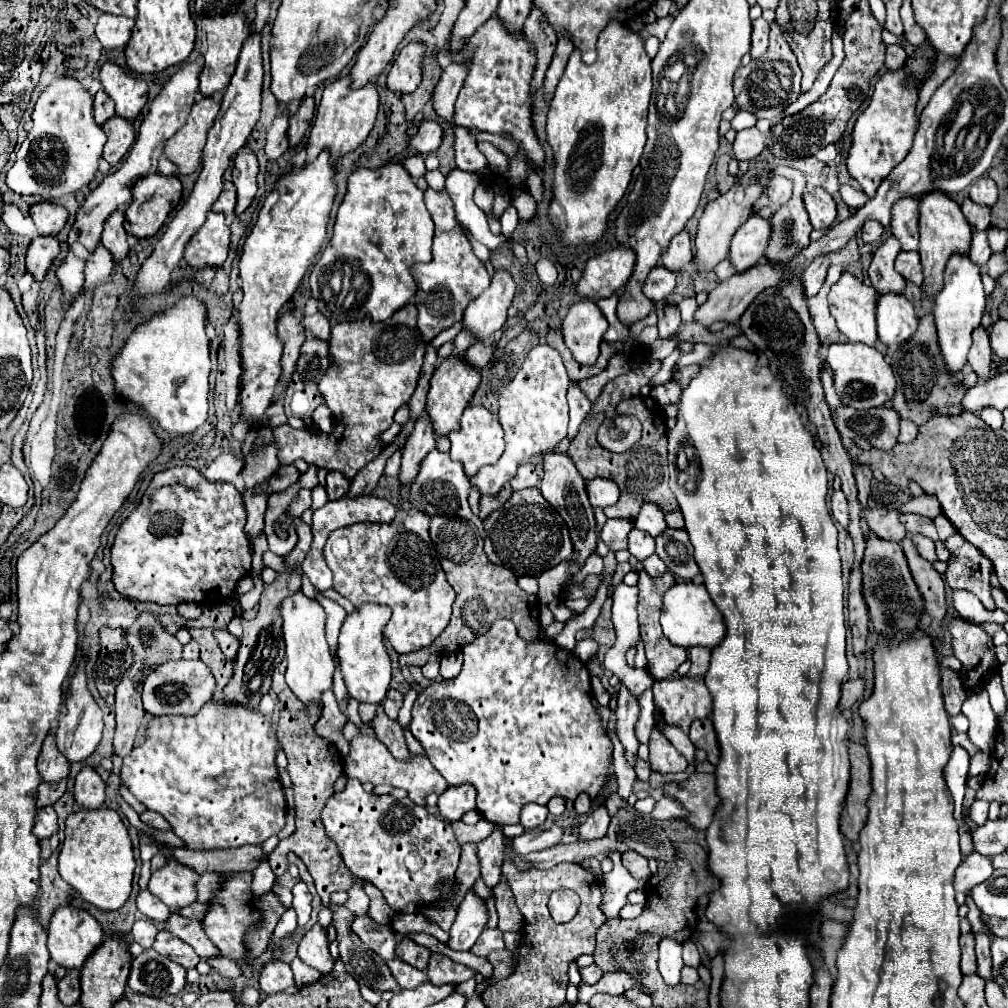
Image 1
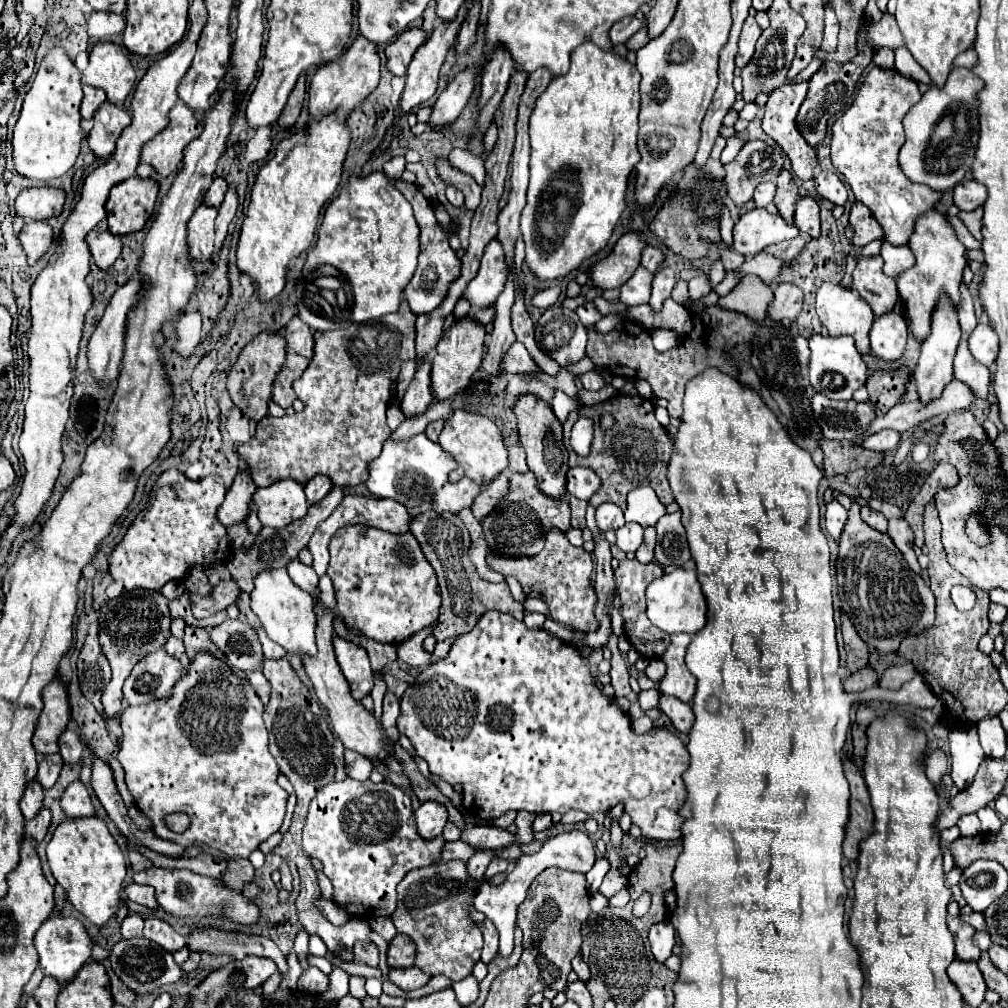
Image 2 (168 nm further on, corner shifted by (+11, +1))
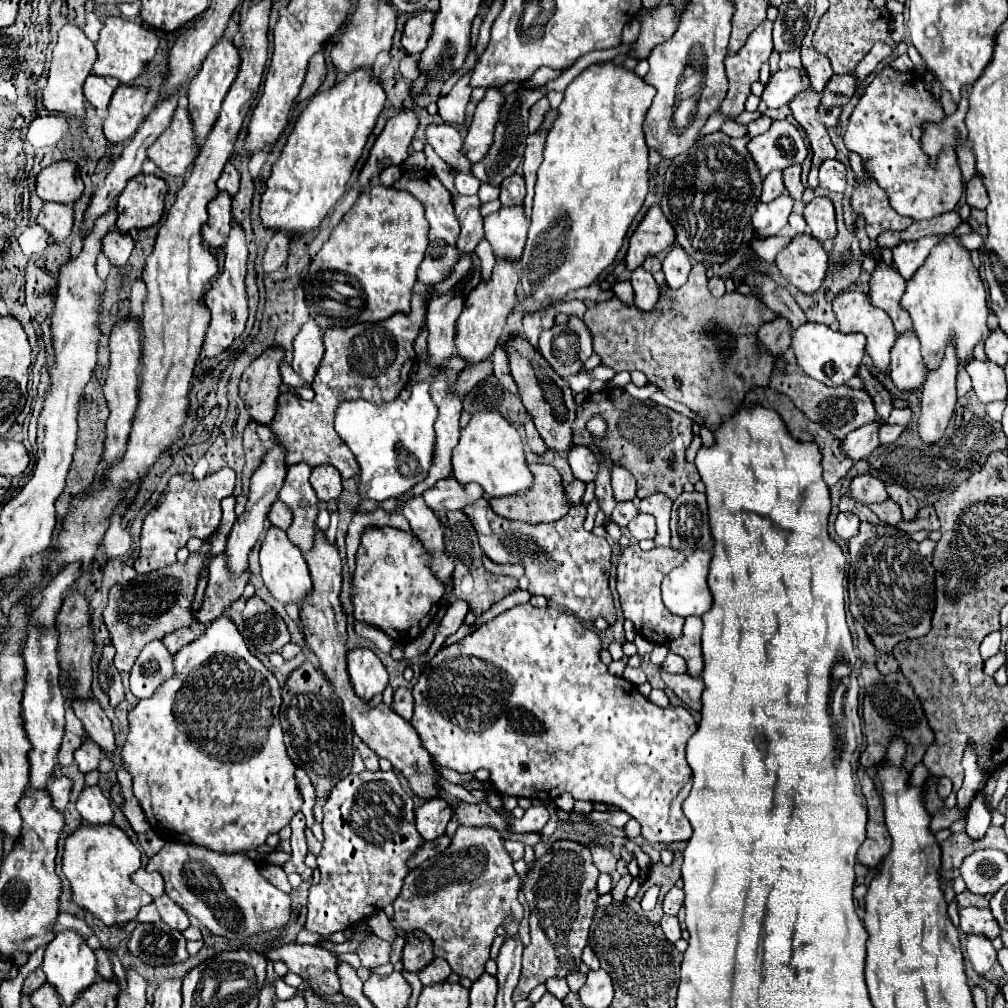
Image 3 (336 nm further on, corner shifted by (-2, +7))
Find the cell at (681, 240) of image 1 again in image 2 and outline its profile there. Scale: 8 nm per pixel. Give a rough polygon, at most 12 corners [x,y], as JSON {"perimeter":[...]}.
{"perimeter":[[652,245],[642,251],[642,265],[656,273],[664,259],[662,251]]}

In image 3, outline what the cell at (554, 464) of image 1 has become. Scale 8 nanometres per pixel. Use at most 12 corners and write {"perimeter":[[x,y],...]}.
{"perimeter":[[525,337],[505,341],[521,401],[547,449],[573,445],[569,383]]}

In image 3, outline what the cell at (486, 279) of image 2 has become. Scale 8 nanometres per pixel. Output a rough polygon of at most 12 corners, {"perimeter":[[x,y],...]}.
{"perimeter":[[523,207],[485,217],[485,239],[501,261],[519,261],[527,241]]}

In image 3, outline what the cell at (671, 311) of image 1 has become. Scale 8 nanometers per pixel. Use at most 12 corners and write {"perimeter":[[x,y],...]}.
{"perimeter":[[679,245],[663,259],[671,289],[679,289],[691,271],[689,255]]}

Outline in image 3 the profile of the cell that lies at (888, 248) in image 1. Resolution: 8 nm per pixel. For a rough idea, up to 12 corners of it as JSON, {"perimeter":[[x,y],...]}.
{"perimeter":[[879,261],[871,273],[871,303],[891,317],[897,333],[909,331],[901,307],[905,279]]}

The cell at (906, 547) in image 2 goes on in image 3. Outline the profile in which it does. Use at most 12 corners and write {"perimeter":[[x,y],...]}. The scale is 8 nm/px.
{"perimeter":[[887,485],[889,497],[901,507],[903,521],[913,521],[917,499],[899,485]]}

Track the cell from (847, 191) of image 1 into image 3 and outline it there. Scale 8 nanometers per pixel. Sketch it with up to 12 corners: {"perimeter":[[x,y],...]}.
{"perimeter":[[837,159],[823,161],[819,185],[843,193],[847,169]]}

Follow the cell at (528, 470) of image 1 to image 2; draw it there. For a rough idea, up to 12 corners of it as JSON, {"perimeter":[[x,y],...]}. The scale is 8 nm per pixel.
{"perimeter":[[510,445],[510,469],[526,473],[522,445]]}

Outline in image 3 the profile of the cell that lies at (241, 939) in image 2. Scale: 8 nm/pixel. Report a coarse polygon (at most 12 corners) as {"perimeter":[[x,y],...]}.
{"perimeter":[[269,945],[317,993],[339,993],[337,959],[319,945]]}

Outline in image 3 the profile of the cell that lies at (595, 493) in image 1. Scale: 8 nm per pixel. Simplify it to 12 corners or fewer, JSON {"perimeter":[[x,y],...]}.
{"perimeter":[[571,447],[567,461],[573,475],[595,481],[599,463],[591,449]]}

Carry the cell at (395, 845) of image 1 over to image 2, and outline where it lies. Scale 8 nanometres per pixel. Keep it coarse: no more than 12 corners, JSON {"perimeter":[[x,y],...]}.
{"perimeter":[[334,781],[304,851],[334,903],[390,917],[396,885],[440,861],[392,783]]}

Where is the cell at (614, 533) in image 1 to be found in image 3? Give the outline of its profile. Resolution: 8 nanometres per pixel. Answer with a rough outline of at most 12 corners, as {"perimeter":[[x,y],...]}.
{"perimeter":[[613,467],[611,487],[617,503],[635,499],[635,479]]}

